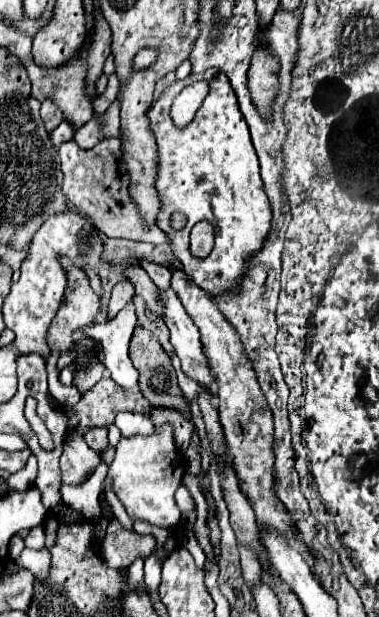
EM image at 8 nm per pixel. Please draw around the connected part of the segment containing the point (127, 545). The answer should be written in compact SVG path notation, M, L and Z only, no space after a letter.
M114 518L102 542L102 556L110 568L128 568L136 558L146 560L155 550L156 540L150 535L140 535L122 528Z

